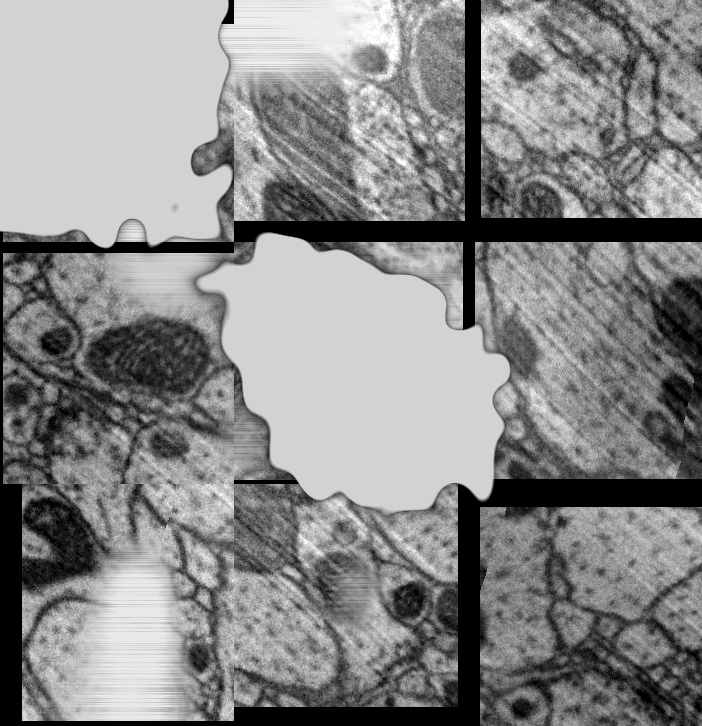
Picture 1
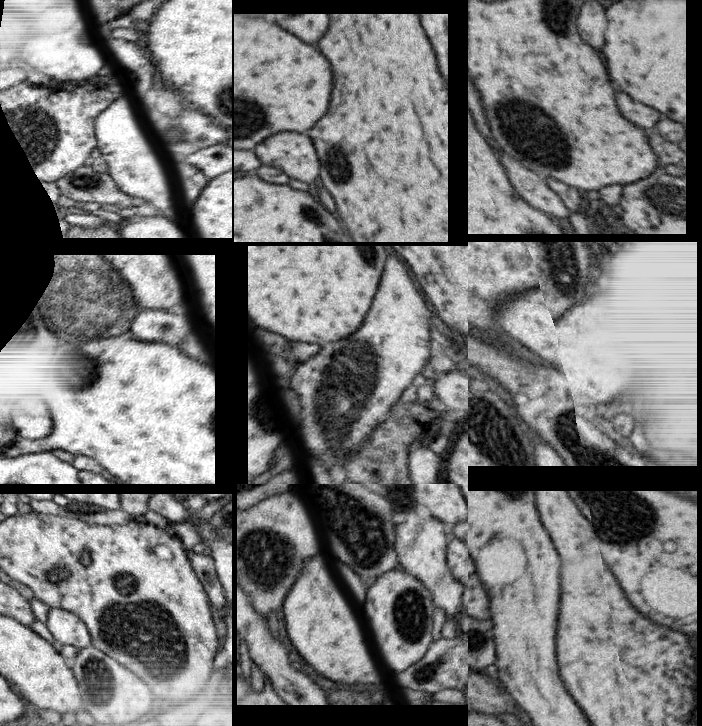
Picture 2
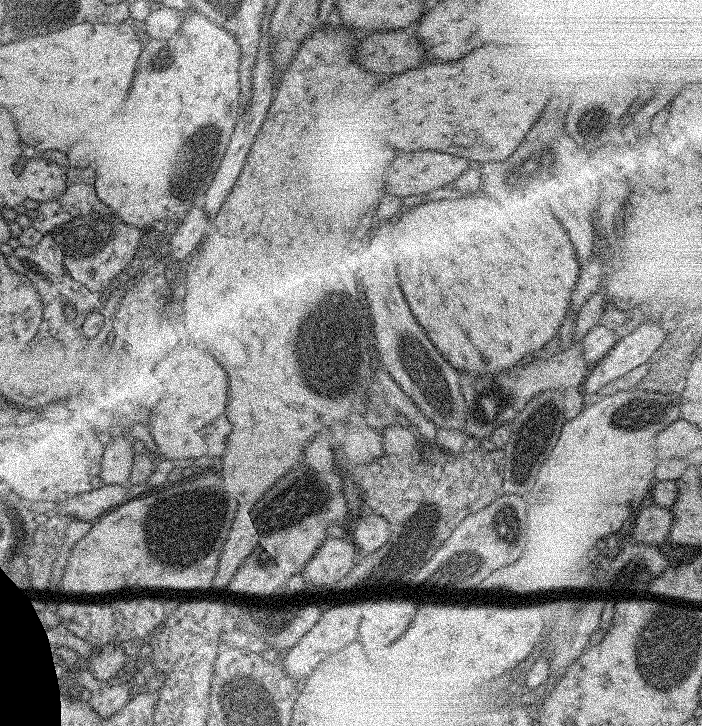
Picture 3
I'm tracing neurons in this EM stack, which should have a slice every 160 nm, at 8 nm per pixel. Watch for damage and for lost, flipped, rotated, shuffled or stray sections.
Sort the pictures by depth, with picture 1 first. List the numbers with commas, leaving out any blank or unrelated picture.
1, 2, 3

